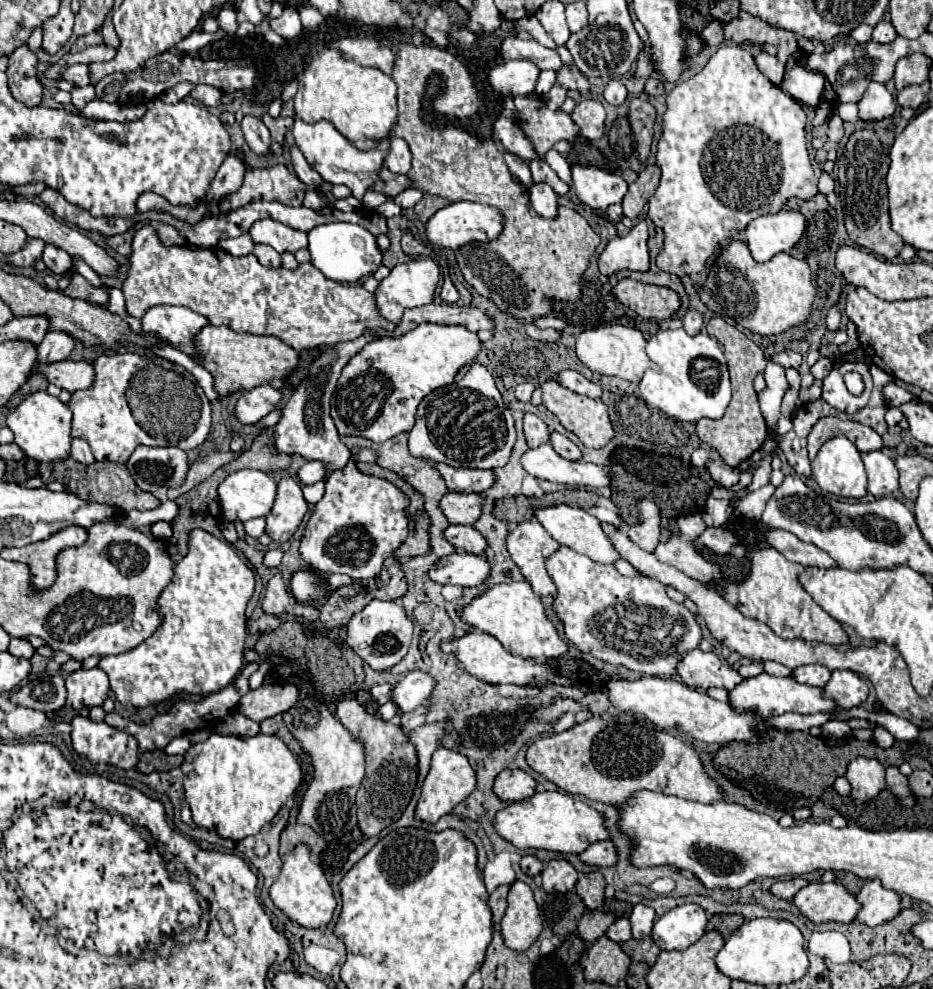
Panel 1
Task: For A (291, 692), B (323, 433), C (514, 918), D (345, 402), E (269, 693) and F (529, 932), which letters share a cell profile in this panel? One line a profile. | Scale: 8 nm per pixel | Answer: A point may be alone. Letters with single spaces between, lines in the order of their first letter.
A E
B
C F
D

